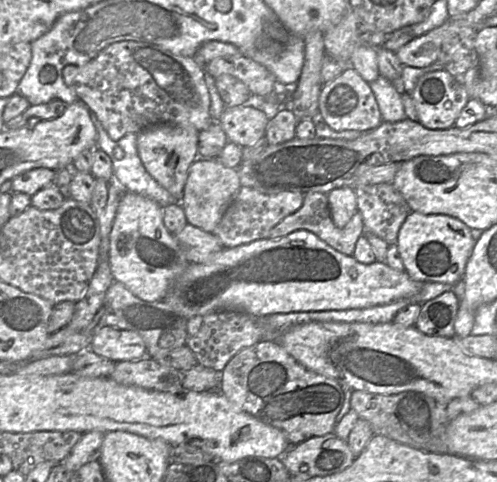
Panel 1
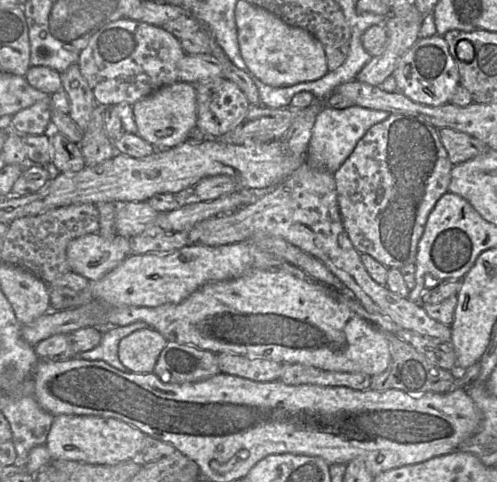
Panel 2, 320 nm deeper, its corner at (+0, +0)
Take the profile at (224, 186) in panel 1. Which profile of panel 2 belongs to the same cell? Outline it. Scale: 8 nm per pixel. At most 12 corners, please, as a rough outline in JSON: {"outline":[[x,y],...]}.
{"outline":[[99,233],[71,240],[70,271],[91,283],[131,255],[129,239]]}

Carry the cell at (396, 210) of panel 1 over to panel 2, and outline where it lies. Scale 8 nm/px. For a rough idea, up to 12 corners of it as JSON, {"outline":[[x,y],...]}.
{"outline":[[390,114],[333,174],[354,248],[414,264],[453,164]]}

